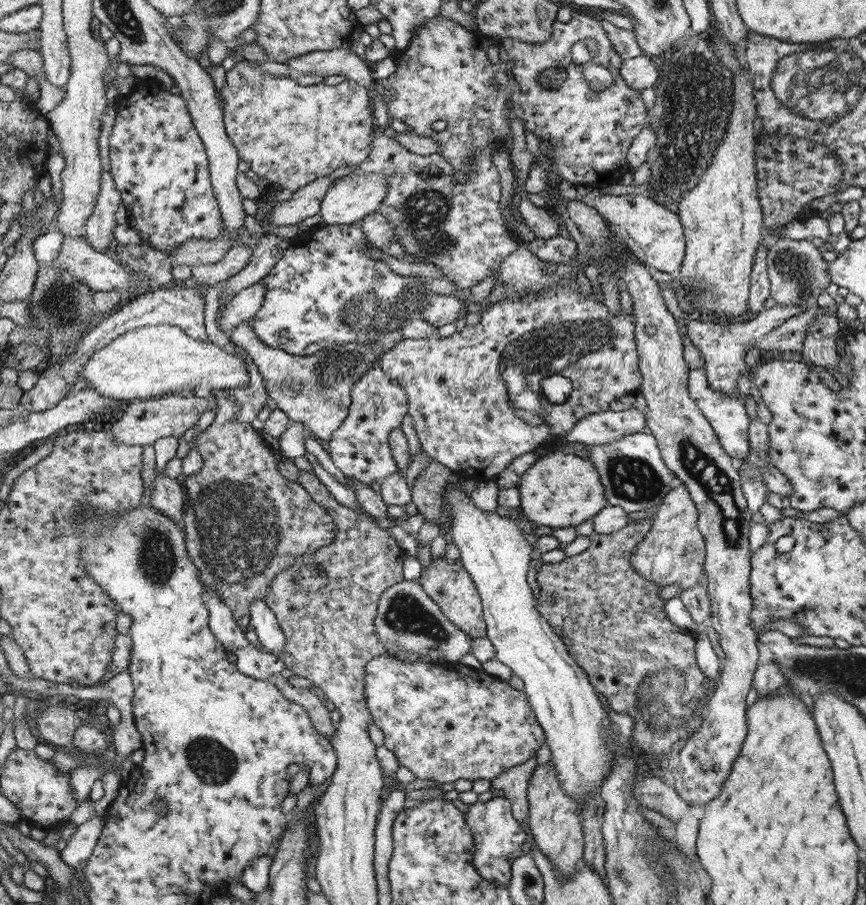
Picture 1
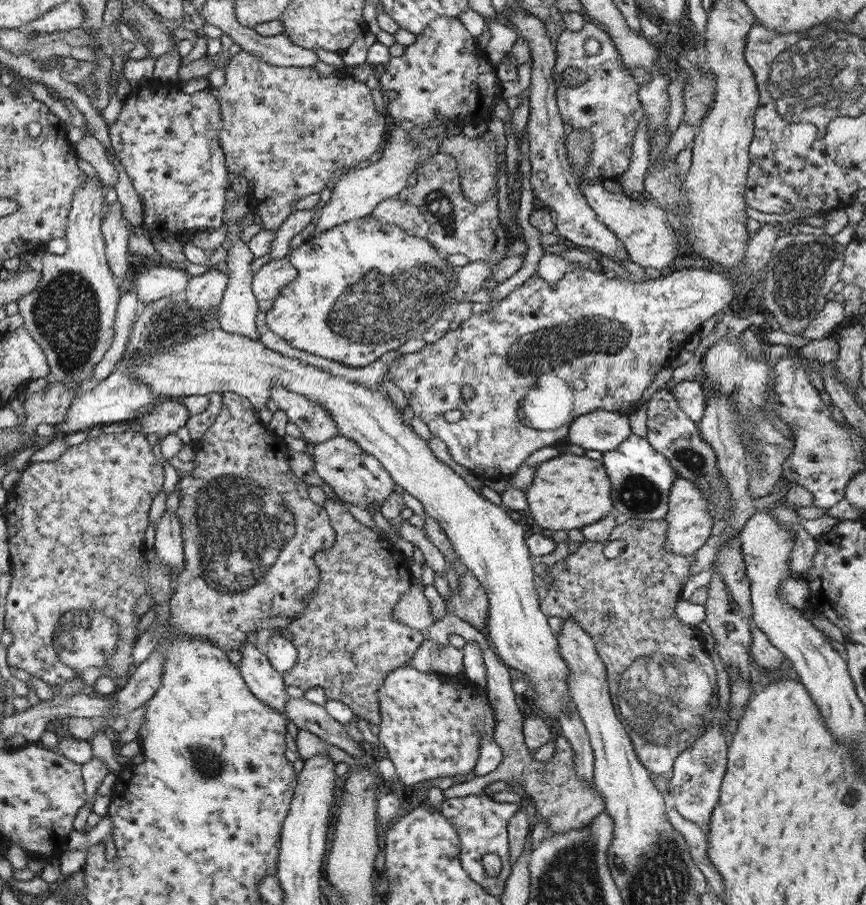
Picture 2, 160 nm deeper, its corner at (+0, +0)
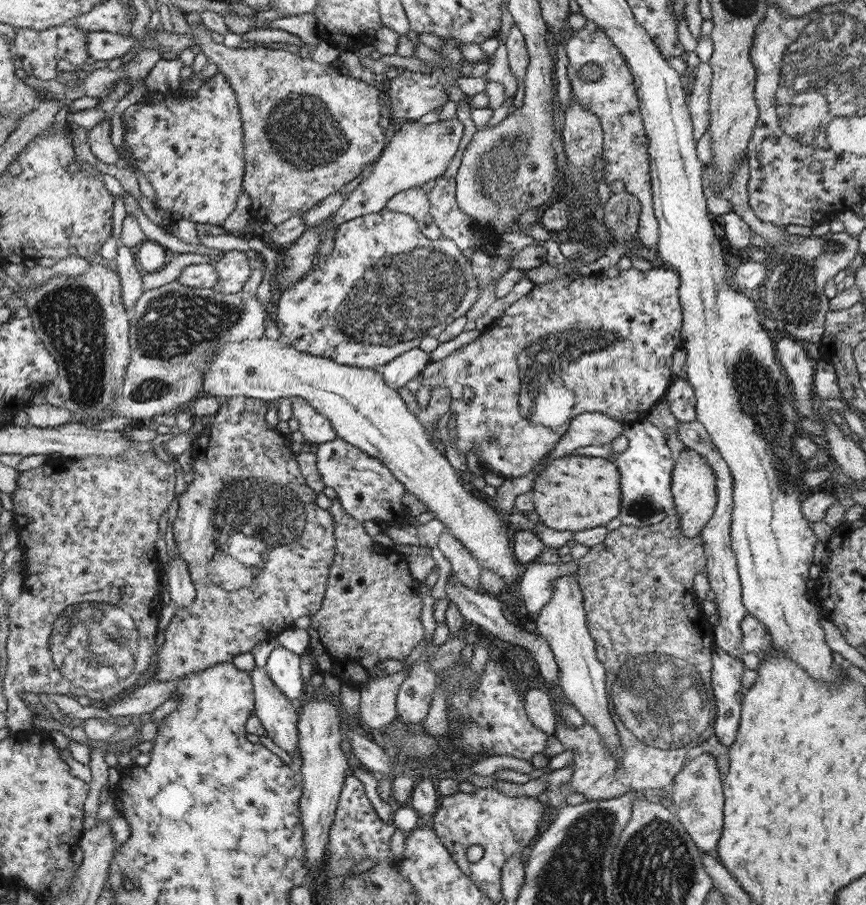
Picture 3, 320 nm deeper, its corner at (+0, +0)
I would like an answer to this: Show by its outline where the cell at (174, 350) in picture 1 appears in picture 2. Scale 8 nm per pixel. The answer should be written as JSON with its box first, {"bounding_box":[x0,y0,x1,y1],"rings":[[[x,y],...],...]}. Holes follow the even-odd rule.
{"bounding_box":[126,329,576,724],"rings":[[[222,329],[207,330],[198,336],[193,334],[186,342],[126,366],[126,372],[134,382],[146,383],[152,392],[165,398],[232,392],[264,409],[272,396],[272,386],[280,383],[310,398],[314,405],[330,410],[337,421],[339,435],[375,456],[398,486],[422,503],[426,514],[438,521],[470,574],[481,581],[489,595],[486,632],[492,648],[536,688],[536,706],[543,717],[550,724],[560,724],[562,713],[576,709],[569,688],[572,668],[561,656],[558,639],[548,625],[548,616],[541,610],[535,559],[524,539],[524,528],[512,520],[502,506],[489,502],[473,485],[438,460],[428,443],[404,422],[402,410],[397,409],[387,394],[350,382],[341,374],[334,376],[312,364],[283,356],[268,349],[262,341]]]}

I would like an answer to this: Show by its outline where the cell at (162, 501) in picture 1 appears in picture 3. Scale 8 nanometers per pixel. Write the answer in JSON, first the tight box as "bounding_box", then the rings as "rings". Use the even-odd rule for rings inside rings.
{"bounding_box":[164,556,197,608],"rings":[[[181,556],[169,558],[168,569],[164,567],[164,570],[166,570],[165,588],[170,591],[172,604],[177,608],[191,606],[197,598],[197,592],[187,562]]]}

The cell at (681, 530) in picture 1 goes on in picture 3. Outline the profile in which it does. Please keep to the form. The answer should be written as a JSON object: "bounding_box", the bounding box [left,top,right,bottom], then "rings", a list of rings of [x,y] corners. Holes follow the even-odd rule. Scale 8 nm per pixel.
{"bounding_box":[673,449,717,538],"rings":[[[684,449],[673,468],[674,504],[677,505],[681,529],[688,538],[698,538],[717,509],[717,475],[708,459],[694,449]]]}

